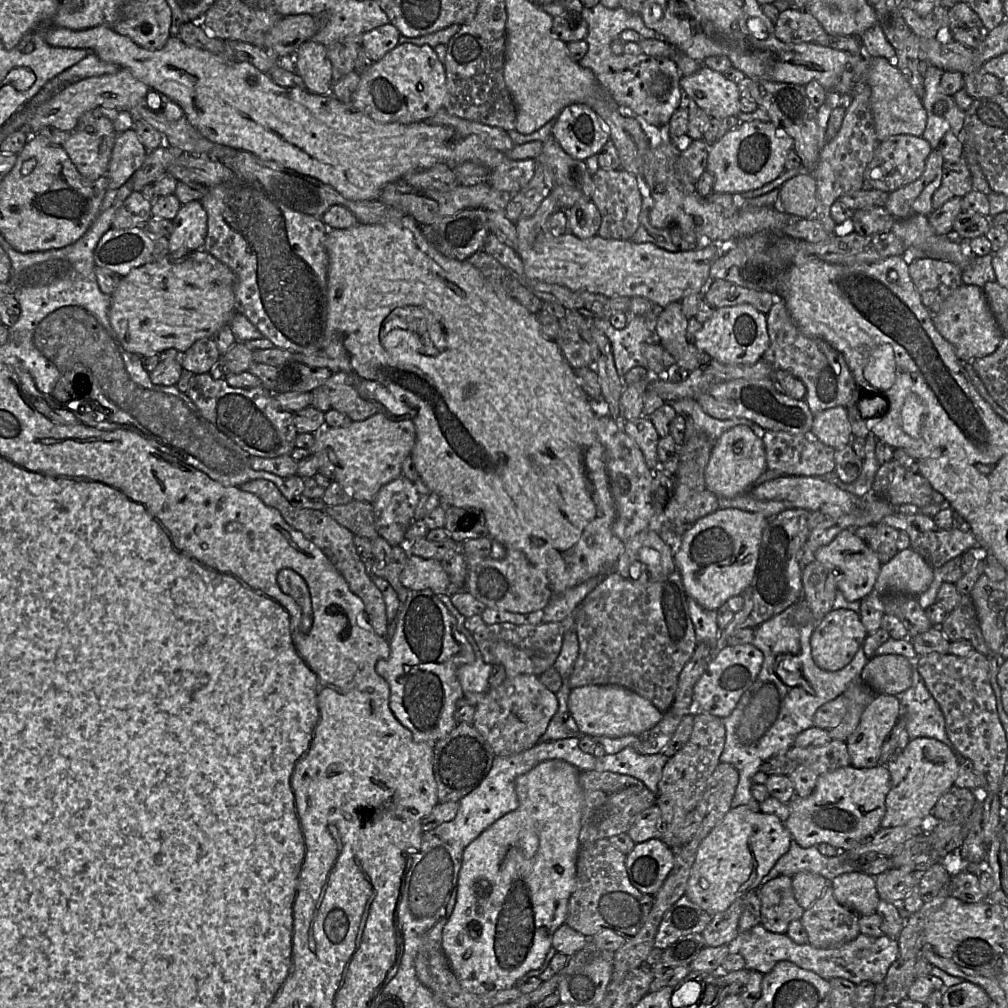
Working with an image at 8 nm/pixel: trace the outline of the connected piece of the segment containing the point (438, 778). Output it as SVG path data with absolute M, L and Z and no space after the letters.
M457 723L456 727L433 746L433 774L439 803L459 802L471 793L488 775L495 754L483 736L468 723Z

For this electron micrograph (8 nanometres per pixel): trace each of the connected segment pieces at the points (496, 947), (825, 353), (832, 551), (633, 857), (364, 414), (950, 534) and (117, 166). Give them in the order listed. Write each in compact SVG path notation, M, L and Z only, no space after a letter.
M546 760L515 780L519 806L496 820L484 830L463 852L458 875L457 899L453 912L442 931L442 949L460 985L468 992L485 994L513 987L517 980L530 970L538 969L552 946L554 932L565 923L571 894L576 883L576 863L580 849L579 833L583 809L583 791L579 783L580 770L563 760Z
M776 298L767 317L769 346L762 355L774 370L789 372L800 379L806 387L804 400L812 414L836 406L847 406L856 400L859 392L843 355L821 338L805 336L792 320L784 301Z
M854 529L841 531L829 544L816 549L814 560L827 567L834 567L837 589L849 602L861 601L874 592L874 585L882 565L869 545L855 535Z
M661 839L635 844L626 855L625 866L631 884L654 896L674 866L674 852Z
M343 371L333 373L312 393L311 405L315 408L323 412L335 409L353 421L364 420L381 410L379 404L363 399L359 395L352 385L351 378Z
M897 509L893 513L885 516L881 520L881 523L906 532L910 538L910 547L920 554L932 568L943 566L948 561L961 556L968 550L984 551L978 539L968 529L968 525L967 528L960 528L954 525L949 530L942 530L935 524L933 518L929 516L923 515L922 513L906 515L900 513Z
M131 128L117 134L108 171L108 189L117 189L126 183L143 164L148 150Z

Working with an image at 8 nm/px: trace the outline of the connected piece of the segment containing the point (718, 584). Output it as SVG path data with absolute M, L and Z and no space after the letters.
M719 508L688 527L673 555L687 595L703 608L715 611L729 598L741 595L754 577L766 520L760 513Z

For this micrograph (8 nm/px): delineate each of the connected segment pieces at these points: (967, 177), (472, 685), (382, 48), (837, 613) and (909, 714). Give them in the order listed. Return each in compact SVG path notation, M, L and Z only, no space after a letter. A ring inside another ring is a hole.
M965 159L955 163L944 161L941 184L932 196L932 206L938 209L952 198L962 198L972 190L971 174Z
M477 645L471 646L475 660L457 670L457 677L464 692L485 693L489 689L488 679L493 665L485 663Z
M387 23L365 33L360 38L360 44L371 60L376 62L399 45L400 37L399 30L392 23Z
M832 609L816 626L810 638L811 655L815 664L826 671L844 668L855 656L868 636L860 614L849 609Z
M914 667L912 671L912 685L896 697L901 704L901 718L910 740L919 737L934 738L950 749L955 748L946 733L944 714L917 668Z

